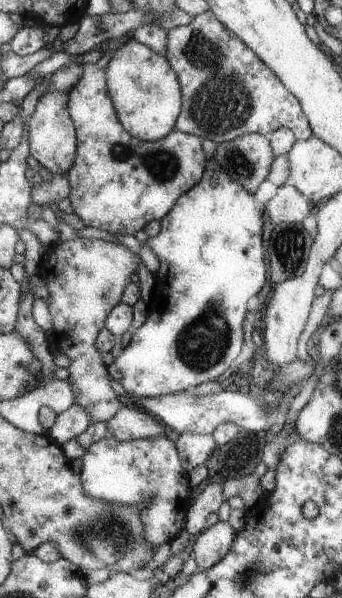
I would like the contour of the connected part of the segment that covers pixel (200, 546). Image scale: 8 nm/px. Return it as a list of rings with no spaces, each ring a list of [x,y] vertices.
[[[218,521],[199,534],[192,551],[197,562],[197,571],[211,569],[221,561],[231,551],[235,536],[236,531],[229,522],[222,521]]]

